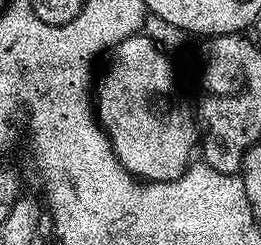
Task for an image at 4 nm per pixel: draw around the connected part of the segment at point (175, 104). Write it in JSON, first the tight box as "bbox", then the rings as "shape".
{"bbox":[96,33,198,181],"shape":[[[143,33],[131,36],[126,39],[122,44],[116,46],[111,52],[110,58],[112,61],[108,67],[106,75],[98,81],[98,88],[96,91],[96,114],[97,120],[101,124],[101,128],[111,140],[112,149],[118,155],[119,161],[131,171],[132,174],[139,177],[141,180],[147,181],[169,181],[170,179],[177,178],[178,175],[185,172],[189,163],[191,162],[192,151],[198,145],[198,121],[191,103],[188,101],[185,93],[182,91],[181,85],[178,83],[178,77],[174,71],[171,57],[156,41],[150,39]]]}

